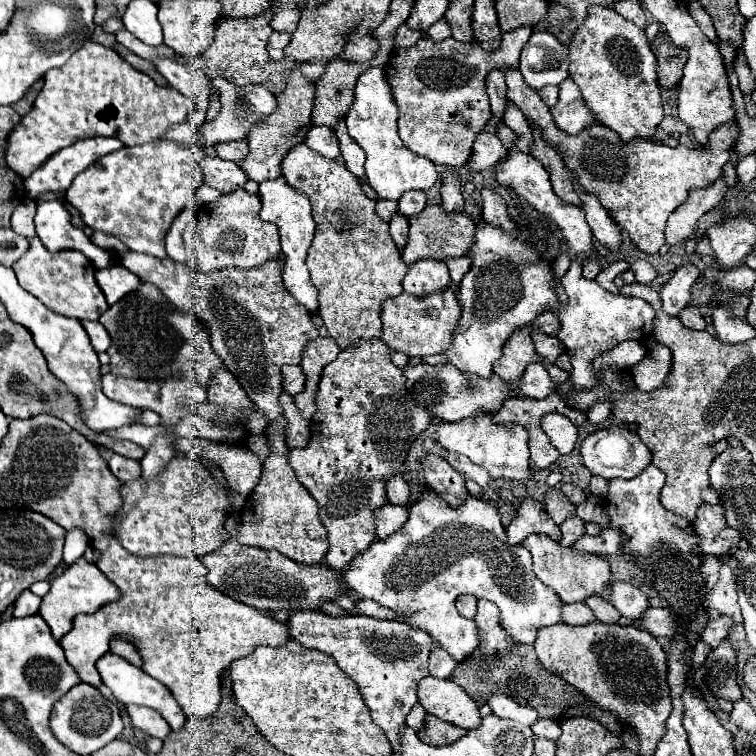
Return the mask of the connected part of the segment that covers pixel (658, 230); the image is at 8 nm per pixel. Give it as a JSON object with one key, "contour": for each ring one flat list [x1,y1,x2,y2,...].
{"contour":[[518,67,507,68,504,75,507,96,541,132,541,138,549,146,559,150,565,166,571,172,575,172,577,184,587,194,597,196,597,200,609,212,609,216,645,254,659,254,659,248,665,244,667,218,677,206,685,202,687,194,695,188,705,188,719,178,740,133,736,122,721,125,709,136,707,148,689,148,681,144,677,148,669,148,665,144,657,144,645,138,633,138,629,142,623,142,617,132,597,122,587,126,581,134,569,136,553,124,547,104,541,102,539,94,523,82]]}

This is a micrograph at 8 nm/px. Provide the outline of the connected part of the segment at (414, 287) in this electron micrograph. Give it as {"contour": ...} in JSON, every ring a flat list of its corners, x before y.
{"contour":[[419,260,409,266,403,278,403,290,413,296,429,296,433,292,443,292,451,286,451,276,445,262]]}

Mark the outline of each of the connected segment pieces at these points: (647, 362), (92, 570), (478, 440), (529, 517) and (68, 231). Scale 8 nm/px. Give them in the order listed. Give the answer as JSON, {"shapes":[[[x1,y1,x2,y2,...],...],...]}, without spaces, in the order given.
{"shapes":[[[647,344,647,354,643,356,641,362,637,362,635,366,631,366,631,376,633,382,637,384,639,390,643,392,651,392,655,388,659,388,671,368,671,352,667,346,663,344]],[[79,558,69,568,65,568,61,576,51,580,51,590,47,592,47,596,43,596,39,616,49,624,53,638,61,640,73,628,75,616,95,614,99,608,119,598,121,598,121,592,117,590,117,586,109,582,109,578,101,574,101,570,95,564,89,564,85,558]],[[479,416,473,420,461,420,453,424,443,424,437,428,437,442,449,450,467,456,473,464,485,468,493,478,509,478,509,480,529,480,533,470,529,468,529,446,527,432,521,426,495,426,491,416]],[[525,500,525,508,517,510,517,516,505,528,509,544,519,544,527,534,549,534,553,540,561,540,559,526,543,510,541,502]],[[61,198,37,204,35,228,41,242,51,252,57,252,59,248,71,248,89,256,97,268,109,268,113,264,109,250,95,246,83,230,71,224,71,214]]]}

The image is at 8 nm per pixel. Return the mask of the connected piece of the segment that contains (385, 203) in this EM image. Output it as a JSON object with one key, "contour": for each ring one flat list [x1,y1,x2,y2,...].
{"contour":[[377,200,375,202,375,212,377,212,377,216,381,218,381,220,385,220,385,222,389,222,391,220,391,216,397,212,397,202,391,202,391,200]]}

